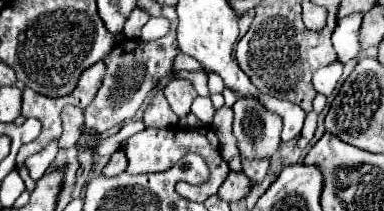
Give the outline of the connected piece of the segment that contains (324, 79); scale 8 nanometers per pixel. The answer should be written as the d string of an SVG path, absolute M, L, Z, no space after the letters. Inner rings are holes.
M339 60L333 62L333 64L329 64L329 66L325 66L325 68L319 68L319 70L315 72L315 76L313 76L313 86L315 86L315 90L321 92L321 94L325 94L325 96L329 96L329 94L333 92L335 84L337 84L339 78L341 78L341 72L343 72L341 68L343 68L343 66L341 66Z

